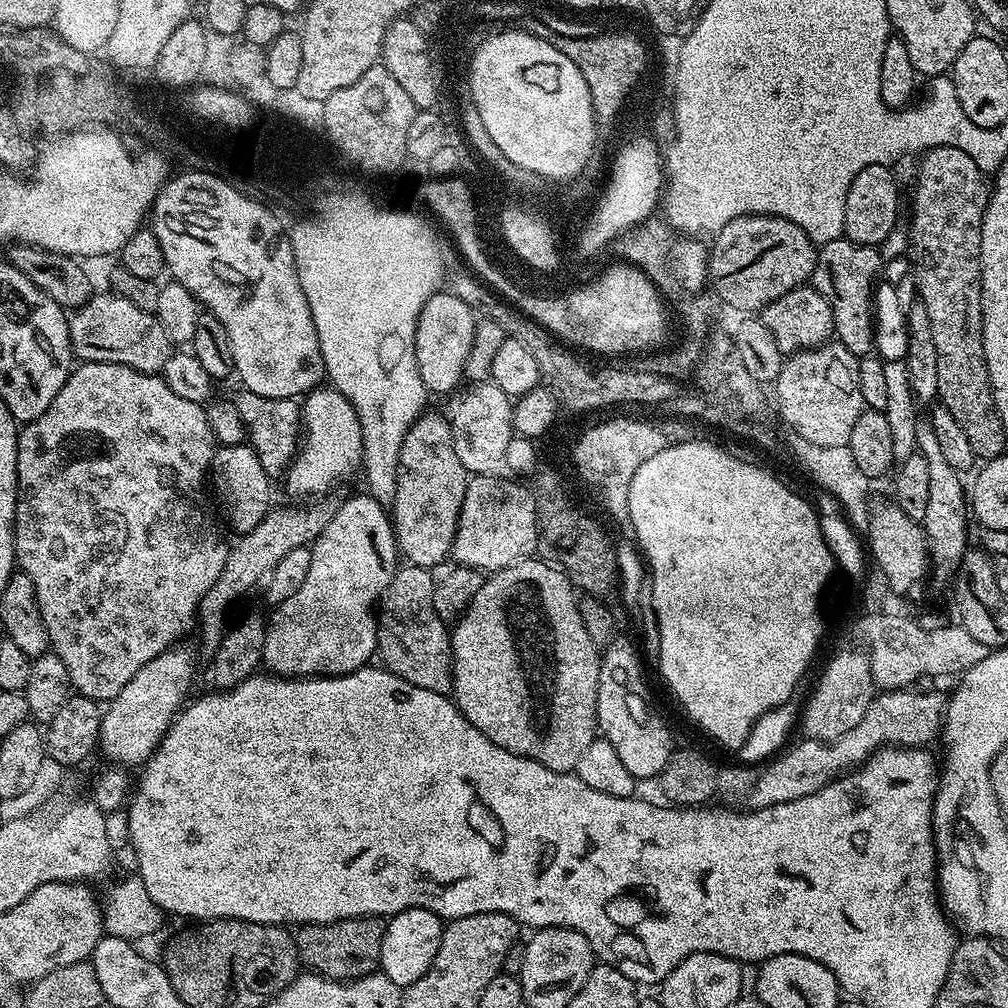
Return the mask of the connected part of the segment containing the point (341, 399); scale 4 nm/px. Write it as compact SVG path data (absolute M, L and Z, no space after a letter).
M321 386L302 400L302 447L286 469L288 492L292 498L320 498L343 476L361 467L364 439L360 433L360 417L352 403L331 386Z

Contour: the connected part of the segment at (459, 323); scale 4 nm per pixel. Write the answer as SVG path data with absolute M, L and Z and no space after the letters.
M441 291L424 305L416 323L416 361L429 393L448 392L456 383L464 380L466 358L474 342L477 323L477 313L455 291Z

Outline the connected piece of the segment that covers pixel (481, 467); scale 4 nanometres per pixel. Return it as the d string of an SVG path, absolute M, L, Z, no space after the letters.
M491 382L475 385L457 406L453 416L452 445L458 460L471 475L493 475L501 471L502 462L513 445L515 424L511 396Z

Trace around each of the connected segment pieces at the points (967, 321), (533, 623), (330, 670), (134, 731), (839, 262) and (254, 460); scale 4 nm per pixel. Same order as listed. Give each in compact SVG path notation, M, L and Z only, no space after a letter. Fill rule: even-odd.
M937 146L927 149L916 172L916 193L912 196L912 228L910 227L910 257L916 271L916 296L925 304L930 316L934 347L937 351L938 384L936 395L939 403L954 416L966 434L974 454L981 461L1005 455L1002 418L994 406L990 376L982 346L982 306L980 305L980 223L990 195L985 173L980 172L969 154L954 146Z
M525 558L519 564L503 568L501 572L491 573L481 583L478 594L463 609L464 613L461 614L456 628L454 624L450 632L452 637L452 691L450 696L461 714L471 724L478 726L478 730L482 730L482 734L486 734L486 738L490 738L490 742L502 746L502 750L510 750L510 754L515 756L530 758L555 772L572 772L578 758L582 758L586 746L590 746L590 742L598 739L596 711L598 710L598 670L600 669L601 653L582 622L581 601L576 600L576 595L578 592L571 579L559 567L540 558Z
M361 494L350 497L341 508L337 507L320 537L311 545L302 582L285 600L275 605L272 617L267 617L263 667L269 673L285 678L345 676L365 667L371 661L368 659L376 656L374 609L384 595L390 569L397 563L395 560L398 560L396 535L385 505L379 504L373 496Z
M173 646L158 654L158 658L146 662L146 666L142 666L126 686L122 686L120 693L107 701L102 712L98 748L104 751L106 759L116 763L113 765L143 765L181 711L184 695L192 682L192 656L180 647L184 646Z
M846 238L819 245L816 265L812 271L811 287L826 298L832 311L832 331L835 339L857 358L873 355L873 293L876 271L882 256L871 244L855 244Z
M247 443L217 447L212 455L210 488L214 493L215 503L216 500L220 503L229 526L236 531L236 534L254 530L254 526L258 526L258 522L266 518L266 514L274 504L272 484L274 484L273 477L266 474L262 462L258 462L258 454ZM214 491L216 491L216 496Z

